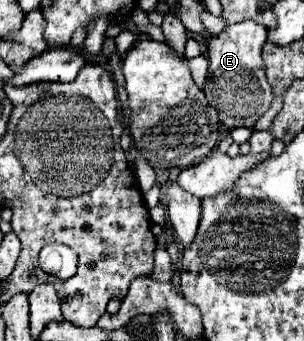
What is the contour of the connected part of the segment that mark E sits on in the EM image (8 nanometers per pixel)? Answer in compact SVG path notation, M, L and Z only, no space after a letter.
M257 22L231 24L221 36L209 40L209 72L203 86L203 94L217 110L219 122L225 128L253 128L259 116L263 116L273 100L271 86L265 74L265 62L261 56L267 42L267 30Z

